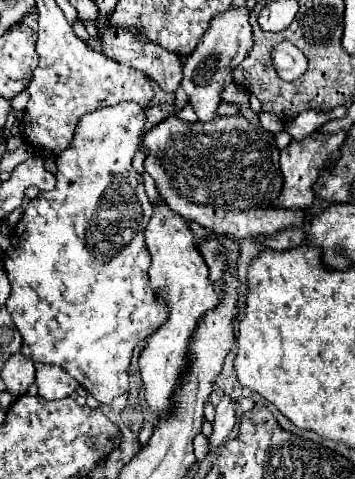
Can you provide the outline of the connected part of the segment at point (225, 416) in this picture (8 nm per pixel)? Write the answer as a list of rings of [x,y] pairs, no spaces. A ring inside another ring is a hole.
[[[224,397],[224,399],[216,405],[216,419],[214,419],[214,423],[212,423],[214,429],[212,429],[212,435],[208,437],[210,451],[216,451],[216,449],[226,441],[226,437],[230,435],[234,423],[236,423],[234,407],[236,407],[236,403],[234,403],[230,397]]]

